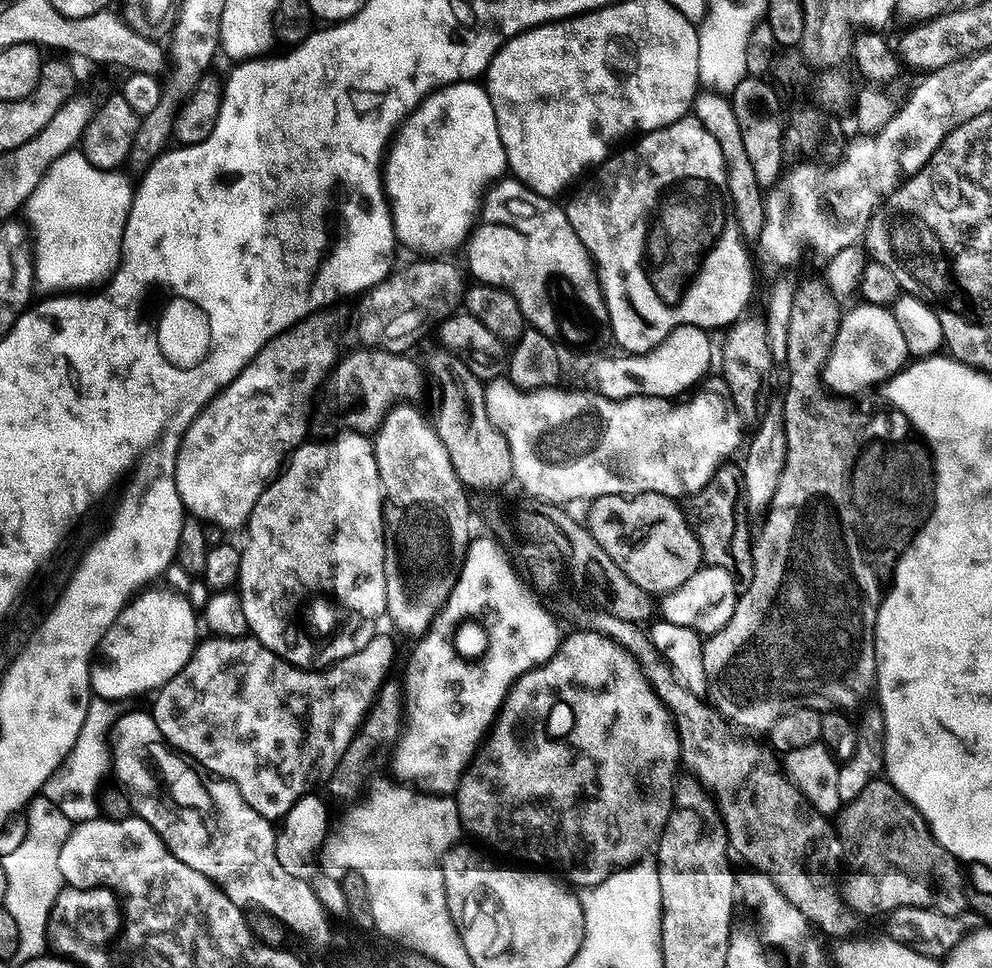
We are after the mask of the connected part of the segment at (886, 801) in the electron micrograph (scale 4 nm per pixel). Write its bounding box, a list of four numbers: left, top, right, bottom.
[834,778,970,917]

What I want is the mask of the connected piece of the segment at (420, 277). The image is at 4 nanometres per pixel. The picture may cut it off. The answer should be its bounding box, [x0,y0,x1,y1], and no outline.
[358,258,466,346]

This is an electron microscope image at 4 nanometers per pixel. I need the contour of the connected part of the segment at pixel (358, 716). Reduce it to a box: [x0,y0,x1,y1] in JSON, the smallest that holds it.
[150,634,396,822]

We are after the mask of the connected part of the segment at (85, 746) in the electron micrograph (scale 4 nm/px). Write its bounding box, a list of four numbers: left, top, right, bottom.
[42,697,120,823]

